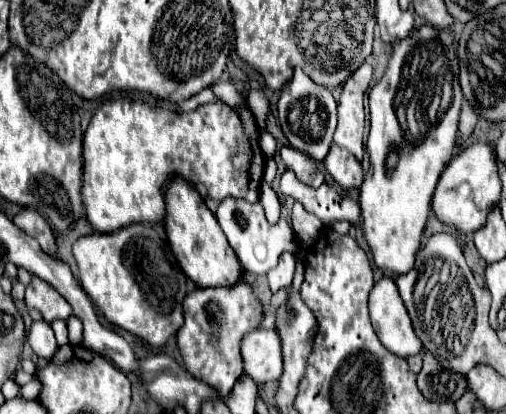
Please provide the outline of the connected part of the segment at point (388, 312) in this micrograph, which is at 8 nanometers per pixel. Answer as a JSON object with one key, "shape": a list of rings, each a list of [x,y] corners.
{"shape":[[[386,275],[374,285],[370,293],[370,317],[376,335],[390,353],[398,357],[420,353],[422,341],[412,329],[410,317],[402,305],[394,281]]]}

